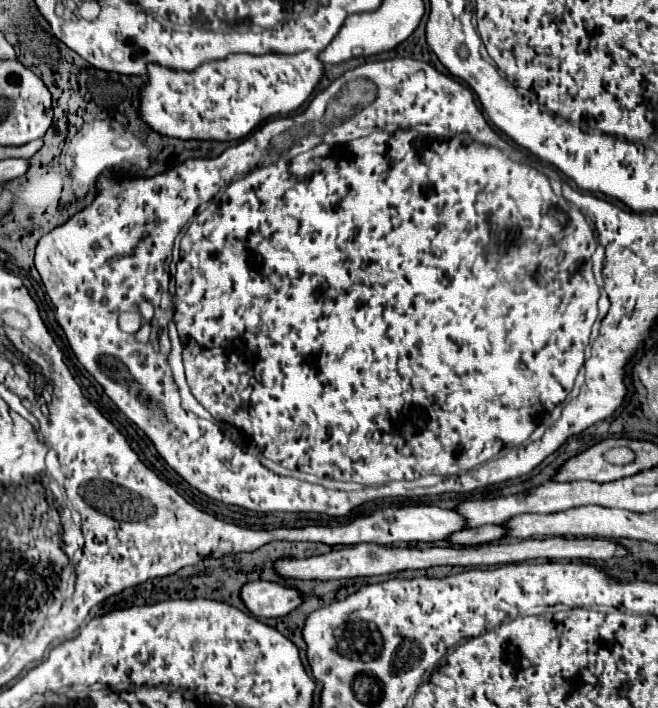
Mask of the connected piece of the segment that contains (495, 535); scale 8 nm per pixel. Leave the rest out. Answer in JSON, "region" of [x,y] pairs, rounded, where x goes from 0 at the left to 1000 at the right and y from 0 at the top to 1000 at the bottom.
{"region":[[[728,743],[728,746],[707,746],[698,751],[688,751],[685,757],[676,760],[676,766],[698,768],[698,771],[731,771],[731,768],[758,763],[764,757],[767,757],[767,749],[758,743]]]}

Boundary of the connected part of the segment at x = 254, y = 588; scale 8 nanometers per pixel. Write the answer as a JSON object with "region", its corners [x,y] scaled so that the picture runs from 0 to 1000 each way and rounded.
{"region":[[[403,819],[375,822],[366,833],[366,845],[388,873],[433,870],[460,850],[460,839],[451,831]]]}

